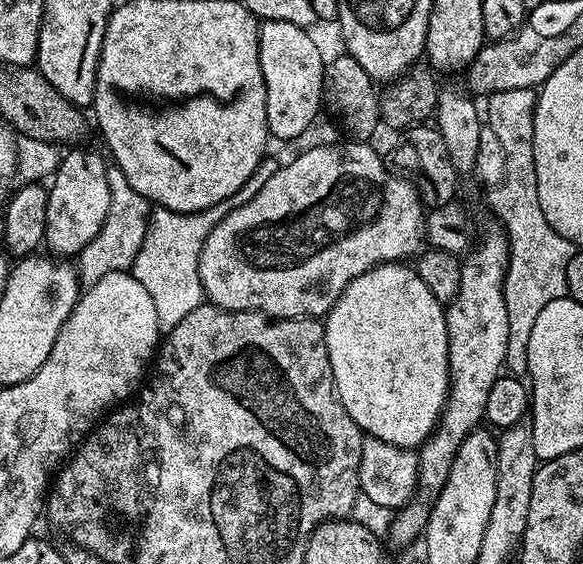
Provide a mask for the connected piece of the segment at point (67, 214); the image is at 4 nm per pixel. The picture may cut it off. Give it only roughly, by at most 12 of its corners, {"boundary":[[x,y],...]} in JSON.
{"boundary":[[61,155],[45,245],[77,256],[108,216],[108,162]]}

